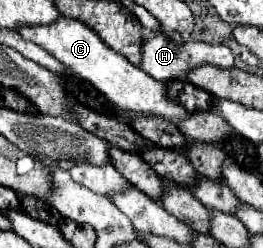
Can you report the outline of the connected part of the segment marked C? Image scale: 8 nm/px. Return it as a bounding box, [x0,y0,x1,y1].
[16,17,188,123]

